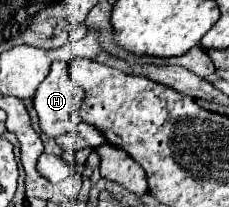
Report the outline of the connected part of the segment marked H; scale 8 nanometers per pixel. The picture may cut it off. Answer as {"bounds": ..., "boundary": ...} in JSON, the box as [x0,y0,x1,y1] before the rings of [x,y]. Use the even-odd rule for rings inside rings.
{"bounds":[34,61,84,137],"boundary":[[[54,61],[48,77],[38,85],[34,93],[34,109],[40,119],[40,129],[48,137],[58,137],[80,123],[78,107],[84,99],[84,91],[68,79],[64,61]]]}

